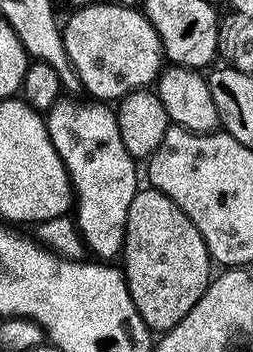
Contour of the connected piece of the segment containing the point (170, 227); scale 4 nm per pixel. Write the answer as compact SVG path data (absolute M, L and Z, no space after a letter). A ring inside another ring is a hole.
M139 189L136 197L132 197L132 205L128 205L126 236L122 242L120 263L124 268L128 293L140 317L154 333L171 331L180 321L184 321L184 317L188 317L188 309L192 309L192 305L204 297L212 278L210 250L206 247L200 229L196 229L193 221L164 192L157 189Z

